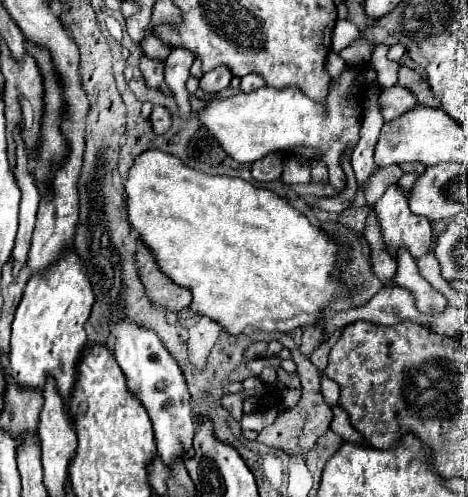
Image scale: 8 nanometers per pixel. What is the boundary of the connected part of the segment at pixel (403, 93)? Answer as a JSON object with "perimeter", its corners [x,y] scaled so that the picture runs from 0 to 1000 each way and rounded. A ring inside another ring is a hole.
{"perimeter":[[[857,171],[818,179],[810,191],[810,219],[814,219],[814,231],[823,243],[848,239],[853,231],[878,223],[882,215],[891,215],[891,195]]]}

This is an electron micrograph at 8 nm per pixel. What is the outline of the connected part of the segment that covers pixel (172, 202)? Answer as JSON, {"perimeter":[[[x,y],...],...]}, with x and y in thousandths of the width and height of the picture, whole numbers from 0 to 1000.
{"perimeter":[[[310,304],[288,320],[276,344],[267,388],[276,449],[327,505],[340,541],[378,573],[408,581],[408,622],[417,630],[464,646],[498,674],[532,658],[575,670],[622,670],[673,654],[686,630],[741,590],[733,553],[750,497],[724,473],[665,453],[643,425],[583,384],[541,376],[519,360],[438,352],[434,344],[391,332],[391,324],[370,312]]]}

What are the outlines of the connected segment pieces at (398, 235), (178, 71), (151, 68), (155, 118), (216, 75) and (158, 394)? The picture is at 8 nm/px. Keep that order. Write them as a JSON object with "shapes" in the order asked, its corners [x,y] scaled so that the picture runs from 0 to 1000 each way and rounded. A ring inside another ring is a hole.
{"shapes":[[[[848,368],[827,376],[818,396],[801,408],[801,425],[835,513],[844,513],[853,497],[870,497],[882,517],[900,517],[908,505],[925,501],[921,449],[878,429],[874,384],[857,380]]],[[[370,107],[353,123],[353,167],[374,187],[374,203],[382,211],[382,227],[391,235],[408,231],[404,187],[395,179],[395,163],[404,155],[404,135],[408,135],[408,115],[400,115],[391,107]]],[[[306,111],[297,131],[301,131],[301,147],[306,147],[306,159],[310,159],[314,175],[318,179],[340,179],[344,167],[348,167],[348,127],[335,127],[335,123]]],[[[327,215],[327,227],[323,227],[323,256],[331,268],[357,268],[361,256],[365,256],[365,227],[361,219],[353,215]]],[[[464,135],[464,143],[447,143],[447,151],[434,151],[425,163],[425,179],[434,179],[447,191],[459,191],[476,179],[489,175],[498,151],[489,151],[489,143],[481,143],[481,135]]],[[[250,642],[233,654],[233,666],[246,678],[250,734],[263,742],[276,783],[301,803],[323,839],[340,920],[353,928],[353,936],[361,936],[370,920],[391,920],[391,911],[408,911],[417,839],[408,827],[395,759],[378,726],[365,718],[365,710],[327,662],[314,662],[284,642]]]]}

